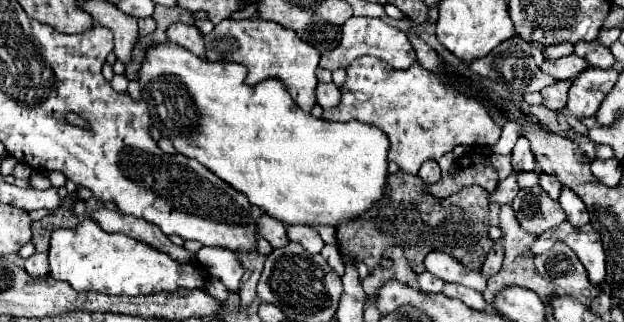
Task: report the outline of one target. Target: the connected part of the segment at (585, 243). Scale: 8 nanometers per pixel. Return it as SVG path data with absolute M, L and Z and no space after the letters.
M564 221L562 225L536 237L536 241L530 245L530 253L538 255L548 251L556 239L564 241L578 255L578 259L586 267L590 283L598 287L604 281L604 273L606 273L604 247L598 233L590 225L584 225L582 229L574 229L568 221Z

